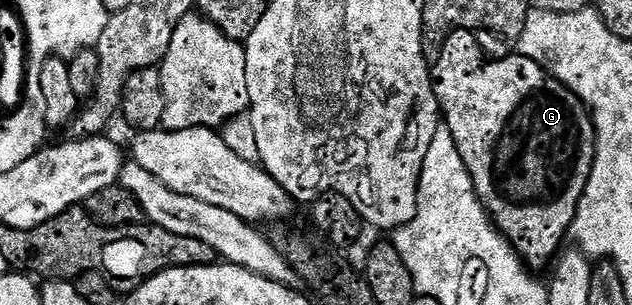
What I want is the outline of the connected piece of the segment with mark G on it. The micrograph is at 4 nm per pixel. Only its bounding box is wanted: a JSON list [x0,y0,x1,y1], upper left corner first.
[431,30,596,267]

